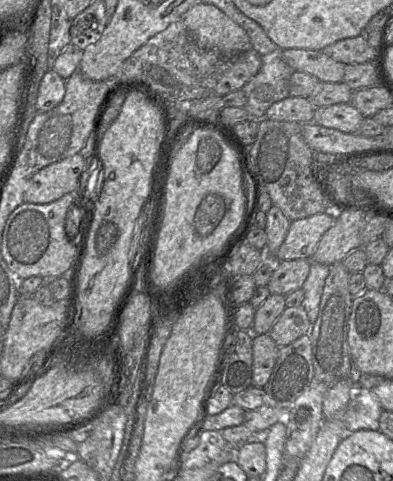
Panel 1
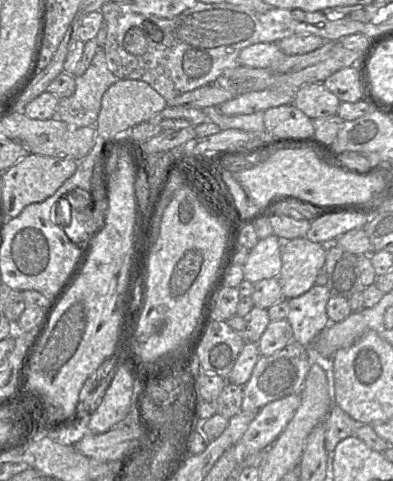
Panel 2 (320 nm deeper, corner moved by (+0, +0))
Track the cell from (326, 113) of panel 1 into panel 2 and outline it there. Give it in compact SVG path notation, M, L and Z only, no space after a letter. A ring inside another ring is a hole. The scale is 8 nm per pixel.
M323 83L305 84L296 90L293 104L311 119L337 115L342 102Z

